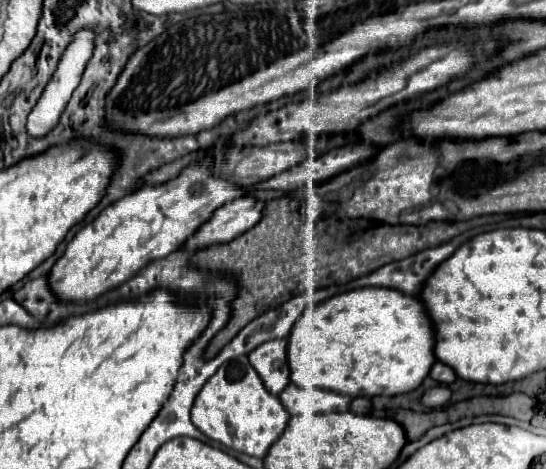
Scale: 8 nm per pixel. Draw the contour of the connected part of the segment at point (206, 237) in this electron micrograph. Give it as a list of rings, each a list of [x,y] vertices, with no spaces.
[[[250,195],[230,201],[230,205],[220,207],[218,213],[214,213],[212,219],[206,221],[196,231],[196,237],[192,237],[192,241],[188,241],[186,247],[202,249],[212,243],[224,243],[238,237],[238,233],[248,231],[250,227],[256,225],[256,221],[262,219],[264,207],[266,207],[264,201]]]

